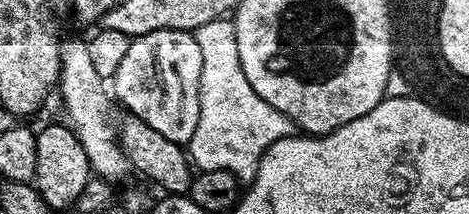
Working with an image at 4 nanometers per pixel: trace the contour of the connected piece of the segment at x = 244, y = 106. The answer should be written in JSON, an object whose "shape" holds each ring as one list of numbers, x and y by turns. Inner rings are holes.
{"shape":[[224,18,205,22,193,33,201,46,201,86,199,87,199,121,189,142,189,160,199,170,229,170,246,186,255,179,261,158,273,142,296,135,293,121,281,110,273,110,245,78,237,54,235,25]]}

